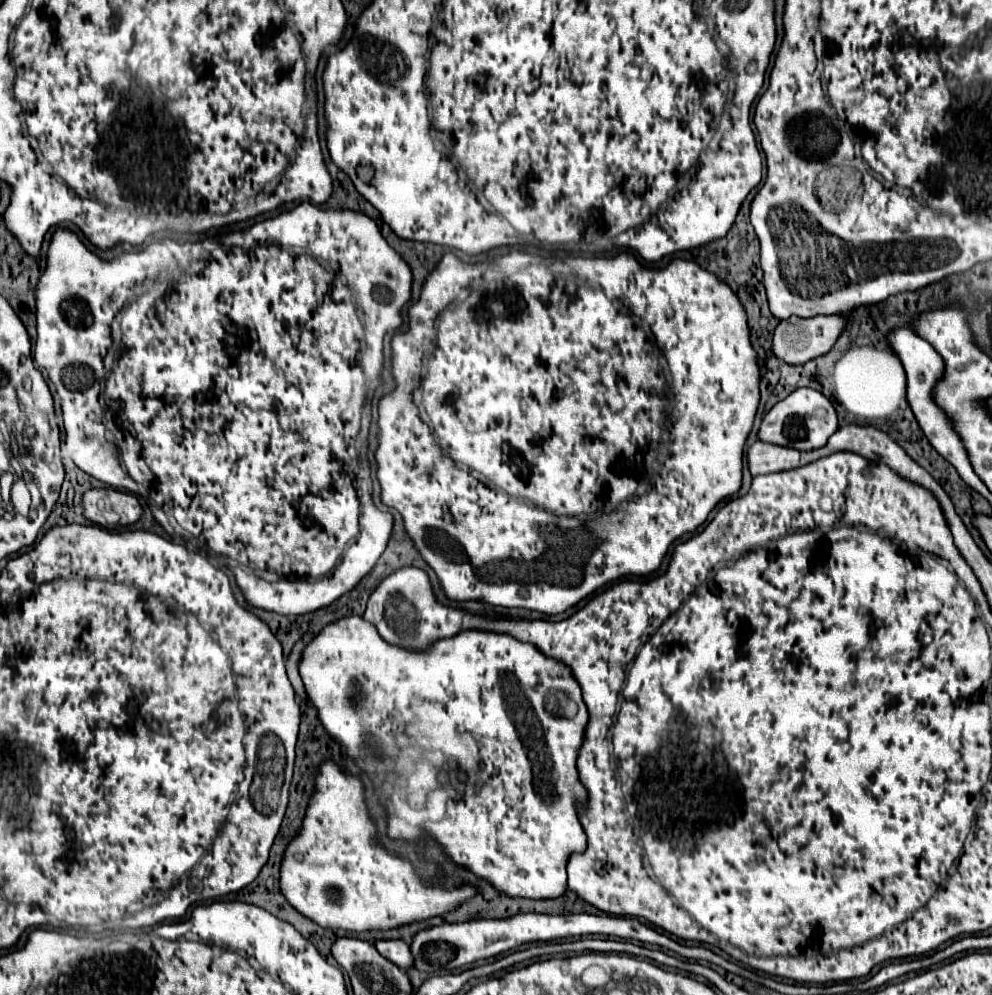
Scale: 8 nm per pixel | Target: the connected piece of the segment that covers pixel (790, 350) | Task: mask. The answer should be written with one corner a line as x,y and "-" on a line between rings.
792,316
778,324
776,334
772,338
772,354
786,364
806,364
808,360
818,358
832,348
836,338
842,334
844,326
846,326
844,316
814,316
806,320

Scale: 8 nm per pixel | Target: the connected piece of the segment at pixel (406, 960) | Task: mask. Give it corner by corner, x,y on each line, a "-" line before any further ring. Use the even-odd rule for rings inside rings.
376,940
374,946
384,958
394,962
396,966
400,966
404,970
412,966
412,956
410,956
408,944
404,940

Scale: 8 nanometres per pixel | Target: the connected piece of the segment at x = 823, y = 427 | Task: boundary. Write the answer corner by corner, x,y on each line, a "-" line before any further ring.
798,388
788,398
774,404
774,408
764,416
758,430
758,440
808,452
824,446
836,430
838,430
838,418
830,400
812,388

